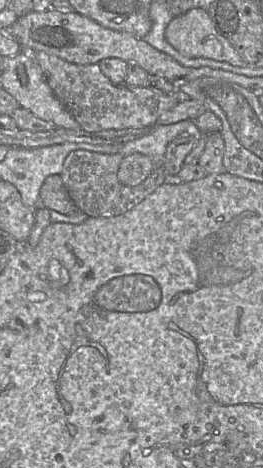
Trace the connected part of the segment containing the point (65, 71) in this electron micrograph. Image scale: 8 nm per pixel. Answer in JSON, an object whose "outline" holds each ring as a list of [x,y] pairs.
{"outline":[[[43,51],[29,52],[42,69],[48,85],[56,98],[88,132],[126,128],[151,128],[158,118],[179,103],[190,98],[175,89],[165,94],[148,86],[134,87],[126,82],[113,83],[106,77],[99,64],[80,65],[70,63]]]}

